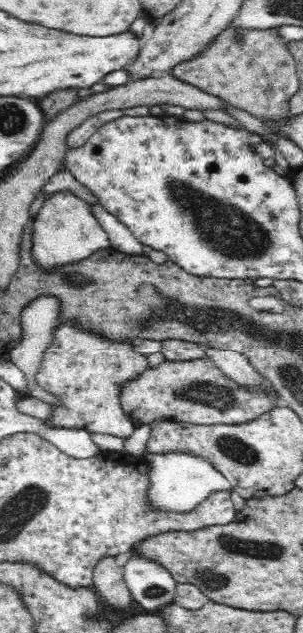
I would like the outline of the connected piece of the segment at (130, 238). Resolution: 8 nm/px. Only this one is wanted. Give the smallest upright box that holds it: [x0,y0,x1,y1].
[90,203,147,255]

